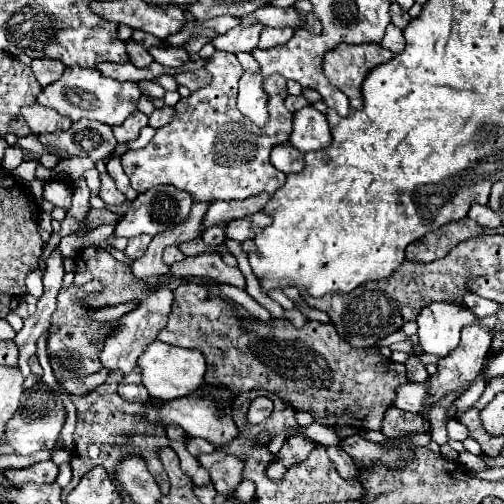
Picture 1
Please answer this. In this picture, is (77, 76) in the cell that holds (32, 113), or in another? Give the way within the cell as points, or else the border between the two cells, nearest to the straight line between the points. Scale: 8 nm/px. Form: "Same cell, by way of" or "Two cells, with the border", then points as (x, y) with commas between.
Two cells, with the border (37, 102), (44, 107), (55, 109), (62, 115), (69, 116), (73, 122)

